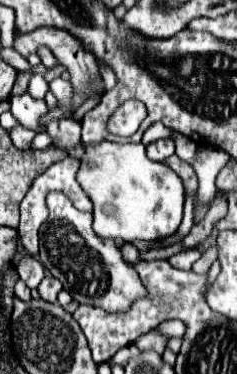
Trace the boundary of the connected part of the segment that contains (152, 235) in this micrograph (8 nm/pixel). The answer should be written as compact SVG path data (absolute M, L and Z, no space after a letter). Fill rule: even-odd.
M101 142L101 146L85 146L79 184L93 202L93 230L101 238L155 242L175 234L183 220L185 190L181 178L167 164L149 160L143 144Z

